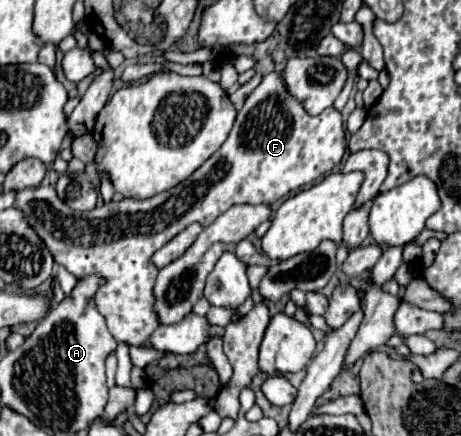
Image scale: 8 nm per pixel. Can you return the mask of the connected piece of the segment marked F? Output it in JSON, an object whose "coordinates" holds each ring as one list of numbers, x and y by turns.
{"coordinates":[[270,72,268,76,264,76,264,80,258,84,258,88,246,98,242,110,240,110,238,116,236,116,234,128,232,128,232,132,228,134,228,140,226,140,192,176,188,176,184,182,180,182,180,184,174,186,172,190,160,192,160,194,156,194,156,196,152,196,152,198,146,198,146,200,136,200,136,198,124,198,124,200,120,200,120,202,114,202,114,200,112,200,112,202,108,202,108,204,104,204,104,206,96,206,94,210,78,212,78,210,68,208,68,206,56,196,56,190,54,190,52,186,38,186,38,188,32,188,32,190,20,190,20,192,16,194,16,206,18,206,20,210,24,210,24,216,28,218,28,222,32,222,32,228,40,234,40,238,44,238,44,244,48,246,50,254,54,256,54,260,56,260,58,264,66,266,76,278,82,278,82,276,88,276,88,274,98,274,98,276,104,276,104,278,106,278,106,284,104,284,104,286,98,290,98,294,96,294,96,308,98,308,98,312,106,318,108,330,112,332,112,336,114,336,116,340,124,340,124,342,128,342,128,344,132,344,132,346,142,346,142,344,148,340,148,336,160,326,160,322,158,322,158,318,156,318,156,314,154,314,154,310,152,310,152,286,154,286,158,268,152,266,152,262,150,262,150,256,152,256,158,248,162,248,168,240,172,240,176,234,180,234,186,226,190,226,190,224,194,224,194,222,198,222,202,228,210,226,220,214,224,214,224,212,226,212,230,206,234,206,234,204,274,204,276,200,288,196,290,192,296,192,298,188,302,188,302,186,306,186,306,184,312,184,312,182,318,180,320,176,328,174,336,164,340,164,340,160,342,160,342,156,344,156,344,150,346,150,346,134,344,134,344,128,342,128,342,116,340,116,340,112,334,110,334,108,328,108,328,110,324,110,324,112,318,114,318,116,310,116,310,114,304,110,302,102,296,100,296,98,288,92,282,74,280,74,280,72]]}

